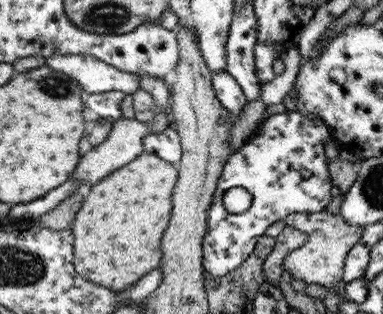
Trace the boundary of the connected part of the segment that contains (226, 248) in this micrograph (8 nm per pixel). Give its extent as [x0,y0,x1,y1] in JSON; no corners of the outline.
[202,110,332,277]

